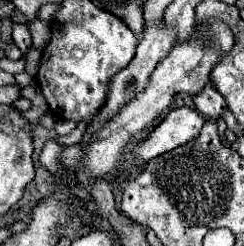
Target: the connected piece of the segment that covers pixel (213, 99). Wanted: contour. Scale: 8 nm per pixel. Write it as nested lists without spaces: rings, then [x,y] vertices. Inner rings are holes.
[[[206,84],[206,88],[194,96],[194,104],[196,104],[196,110],[206,116],[206,118],[222,118],[222,114],[228,110],[224,98],[218,94],[218,90],[212,88],[212,84]]]

